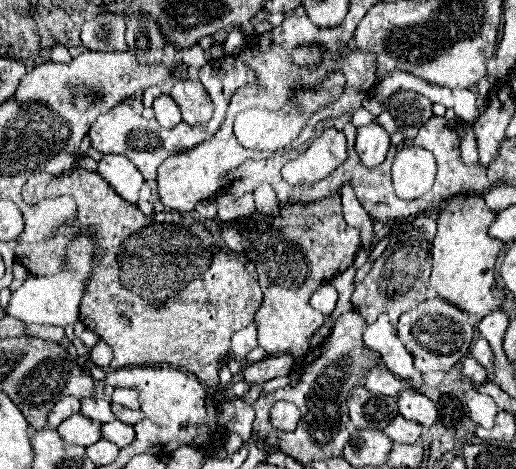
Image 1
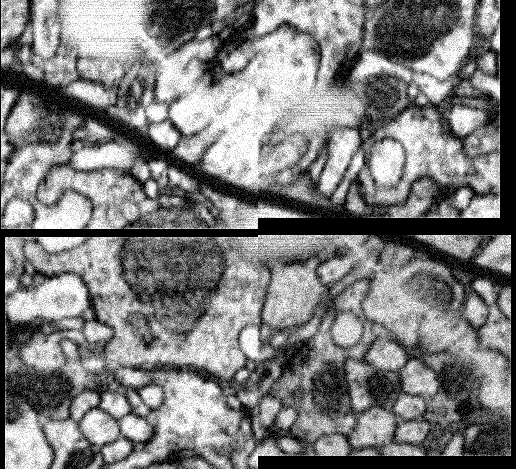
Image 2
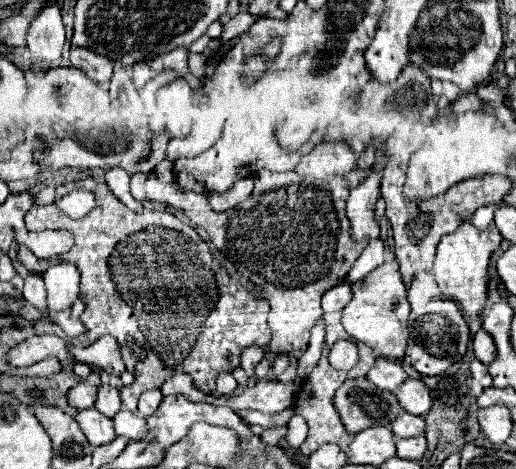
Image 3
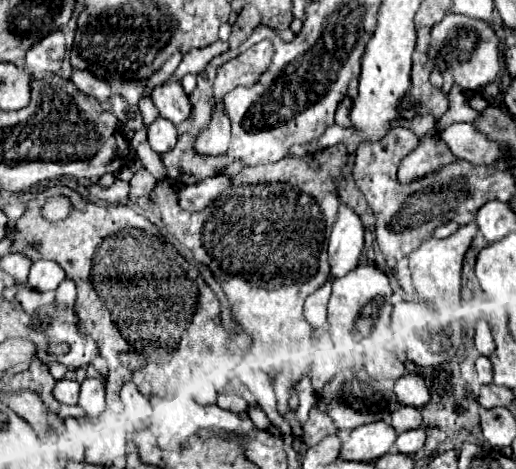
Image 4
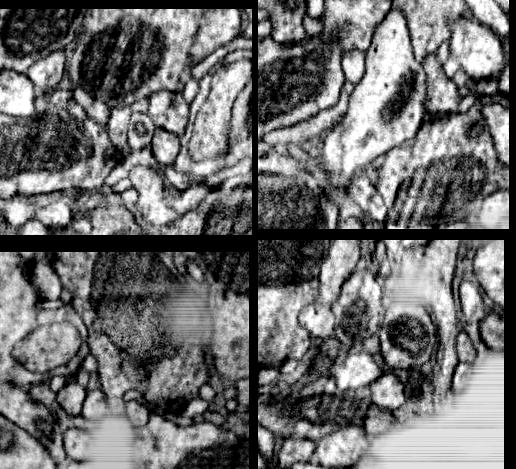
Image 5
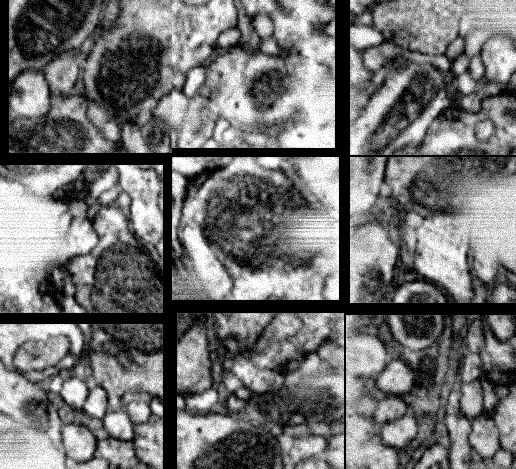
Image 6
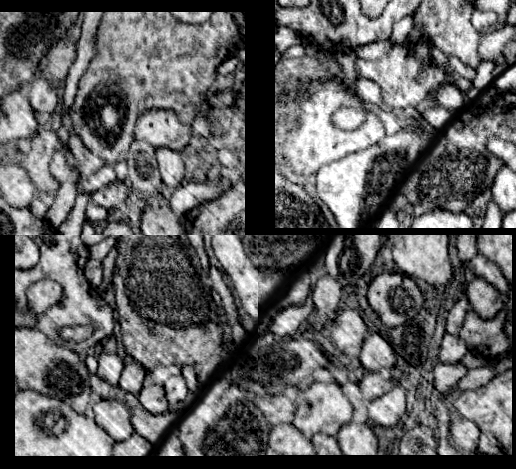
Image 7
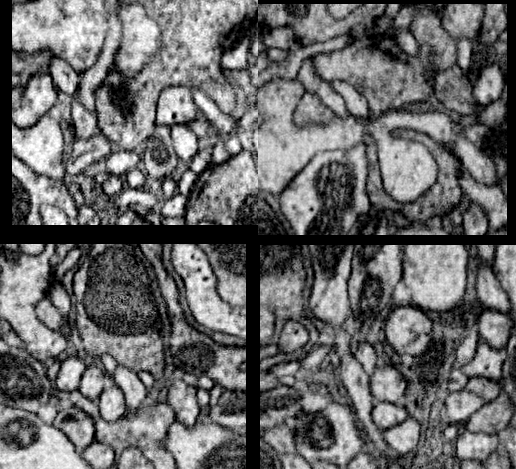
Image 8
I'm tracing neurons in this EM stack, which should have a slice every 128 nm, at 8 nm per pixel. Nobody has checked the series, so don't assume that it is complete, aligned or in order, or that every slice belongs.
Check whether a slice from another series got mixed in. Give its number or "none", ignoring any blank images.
none

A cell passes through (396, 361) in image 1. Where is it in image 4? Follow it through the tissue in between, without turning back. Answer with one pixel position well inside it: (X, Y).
(360, 311)

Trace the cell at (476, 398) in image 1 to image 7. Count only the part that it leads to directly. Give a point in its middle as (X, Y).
(464, 433)

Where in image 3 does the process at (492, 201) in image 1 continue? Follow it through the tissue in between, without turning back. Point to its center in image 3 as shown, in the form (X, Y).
(481, 218)

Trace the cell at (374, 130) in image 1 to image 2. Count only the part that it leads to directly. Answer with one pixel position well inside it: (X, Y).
(342, 143)

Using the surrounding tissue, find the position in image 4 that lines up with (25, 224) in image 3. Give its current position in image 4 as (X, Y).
(8, 227)

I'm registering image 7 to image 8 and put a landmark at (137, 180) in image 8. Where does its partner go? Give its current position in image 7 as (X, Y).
(123, 212)

